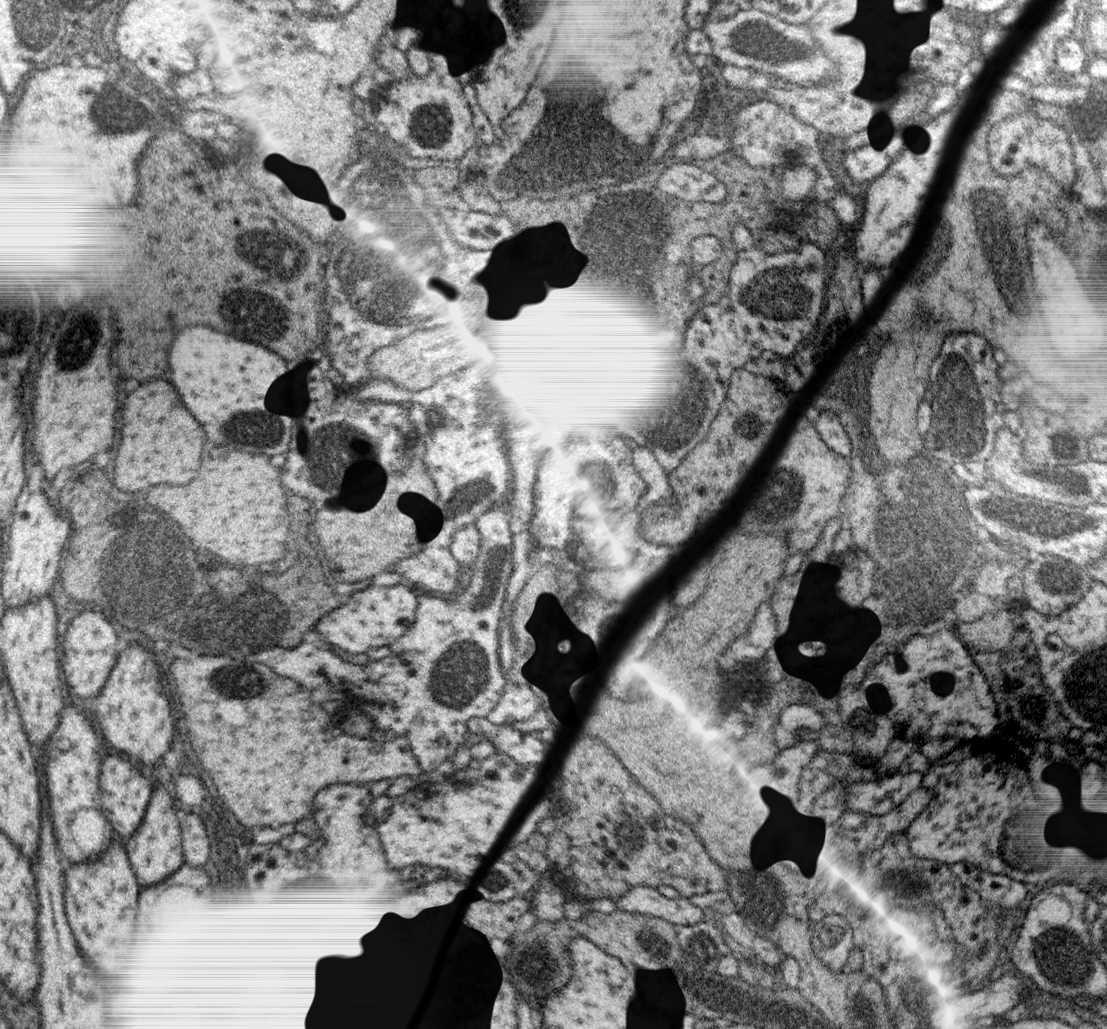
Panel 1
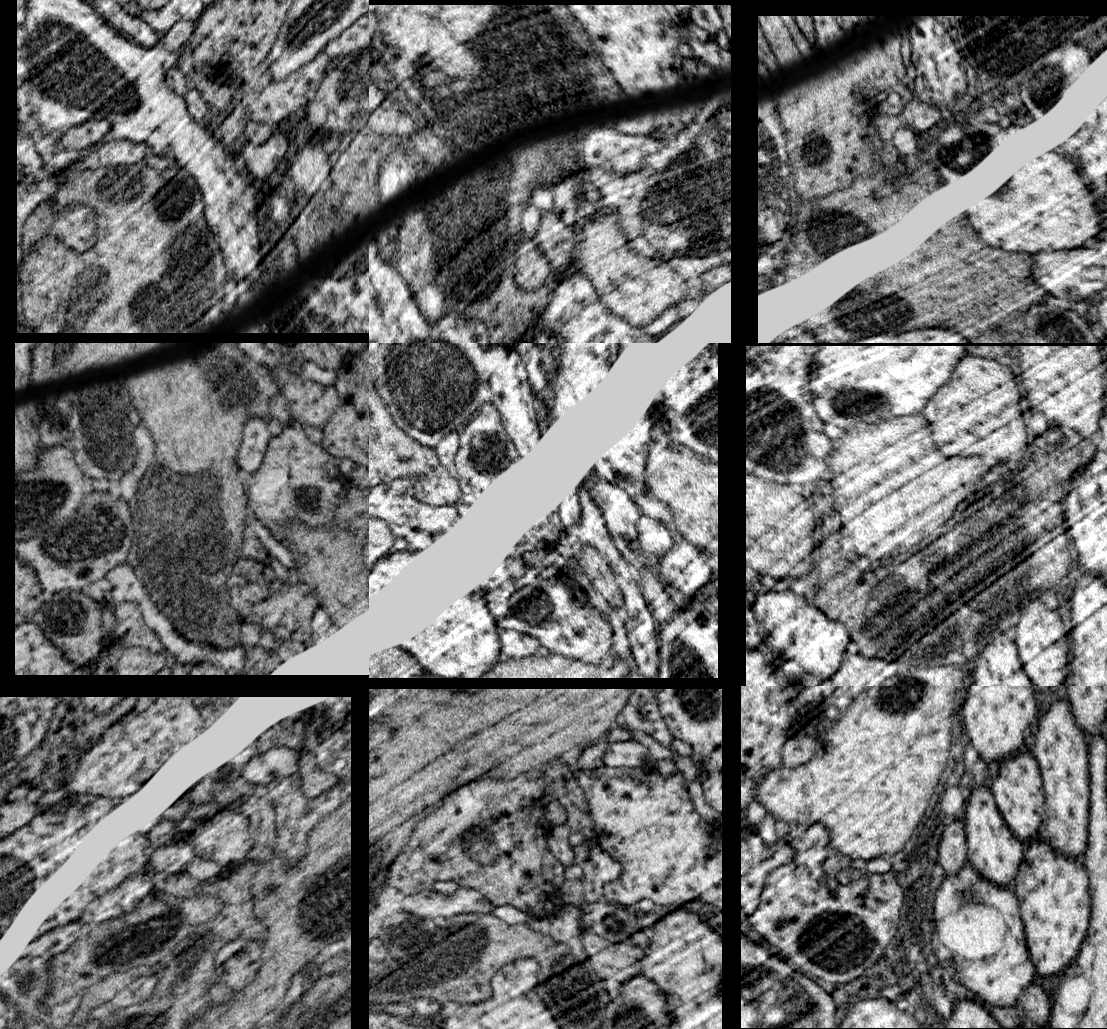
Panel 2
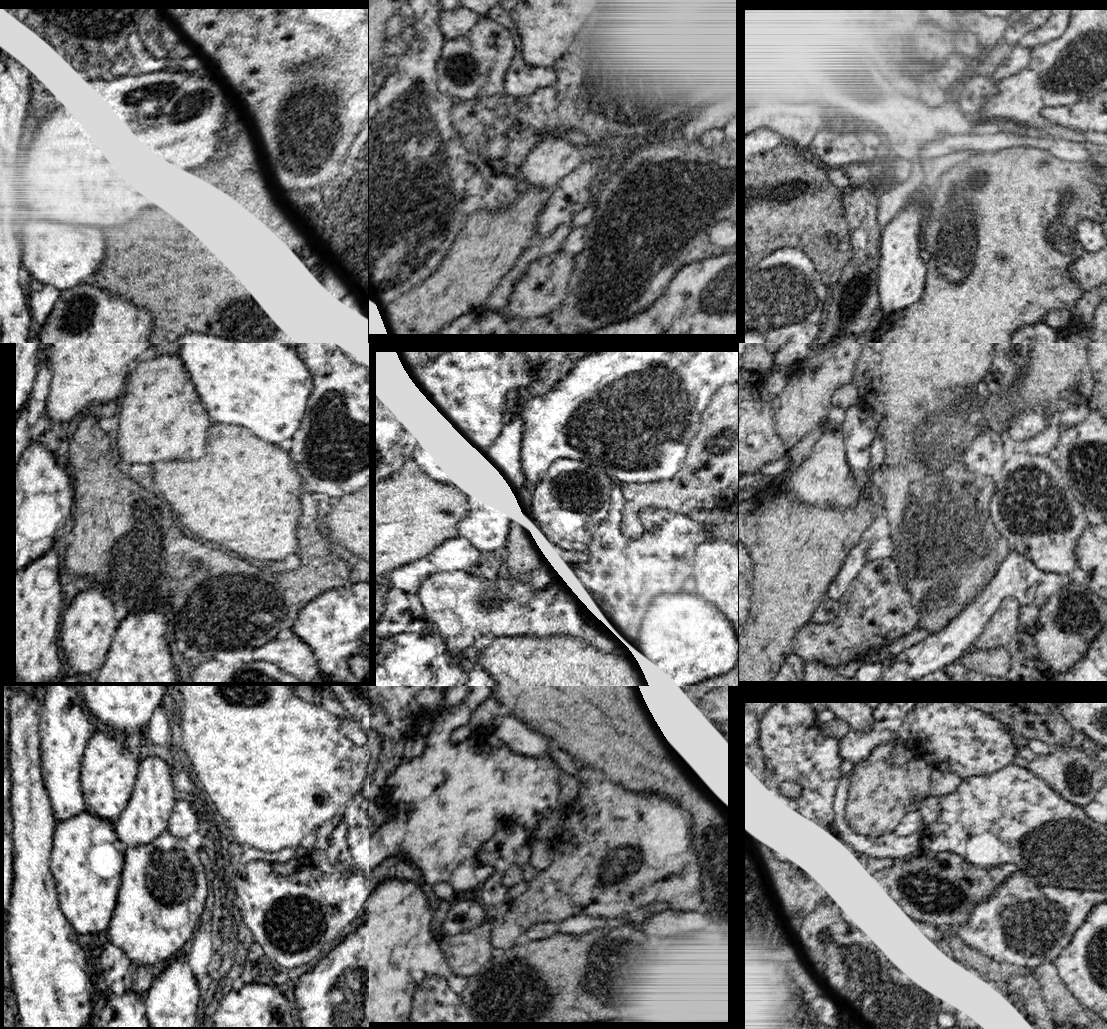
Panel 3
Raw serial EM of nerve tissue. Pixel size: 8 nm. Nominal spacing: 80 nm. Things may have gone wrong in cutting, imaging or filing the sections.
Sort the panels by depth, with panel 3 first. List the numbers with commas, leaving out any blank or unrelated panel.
3, 2, 1

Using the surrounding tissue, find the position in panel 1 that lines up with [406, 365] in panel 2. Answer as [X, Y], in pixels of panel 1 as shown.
[689, 384]

